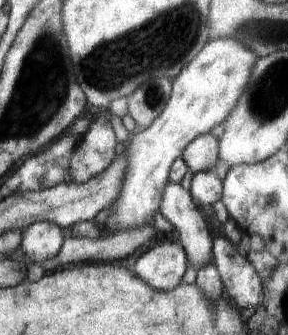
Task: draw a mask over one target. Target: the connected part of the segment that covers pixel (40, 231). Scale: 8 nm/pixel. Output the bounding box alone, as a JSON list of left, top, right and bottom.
[20,221,64,263]

